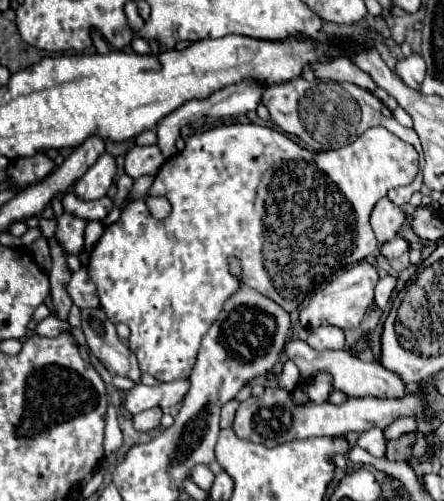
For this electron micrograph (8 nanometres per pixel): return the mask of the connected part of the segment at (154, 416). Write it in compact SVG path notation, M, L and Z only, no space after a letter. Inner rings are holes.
M160 408L144 410L144 412L134 416L134 428L138 432L152 432L152 430L156 430L160 426L160 418L162 418L162 410Z

